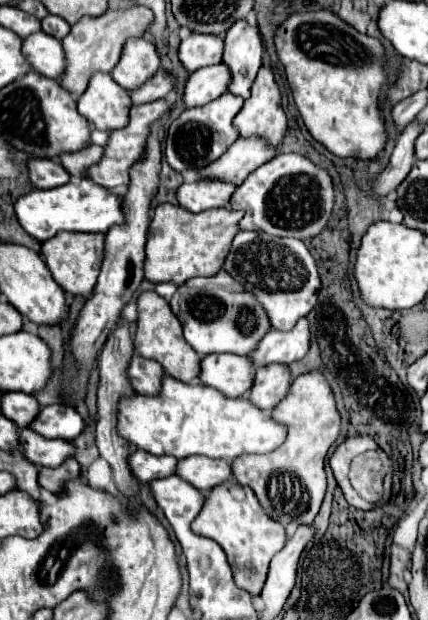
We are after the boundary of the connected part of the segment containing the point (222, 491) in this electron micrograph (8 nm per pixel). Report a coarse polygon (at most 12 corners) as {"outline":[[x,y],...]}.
{"outline":[[252,488],[206,494],[192,530],[222,546],[234,582],[260,594],[284,526]]}

